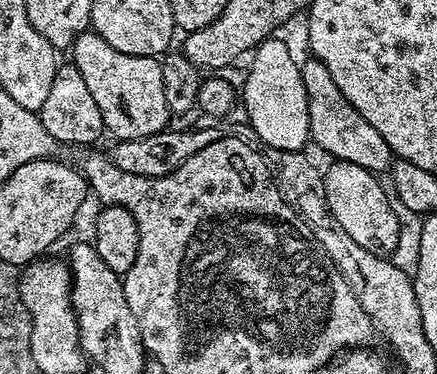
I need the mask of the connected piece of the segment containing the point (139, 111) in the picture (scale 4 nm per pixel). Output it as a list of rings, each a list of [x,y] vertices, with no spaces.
[[[87,30],[79,34],[72,45],[72,63],[76,70],[80,70],[80,75],[84,77],[84,82],[88,86],[88,91],[92,93],[92,98],[96,101],[96,106],[100,106],[100,118],[104,118],[104,129],[107,133],[114,135],[115,141],[139,140],[148,138],[148,134],[167,131],[169,120],[172,120],[172,113],[168,110],[168,101],[164,99],[164,78],[162,77],[162,65],[152,56],[129,56],[120,54],[120,50],[115,50],[100,38],[92,30]]]

